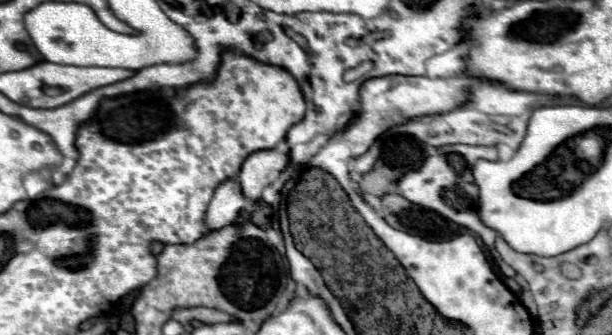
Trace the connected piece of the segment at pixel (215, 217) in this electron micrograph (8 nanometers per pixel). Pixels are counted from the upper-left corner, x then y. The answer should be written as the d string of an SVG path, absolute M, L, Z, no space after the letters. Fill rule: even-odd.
M227 181L215 189L215 195L205 211L205 227L209 231L223 229L235 221L239 211L247 205L237 181Z

